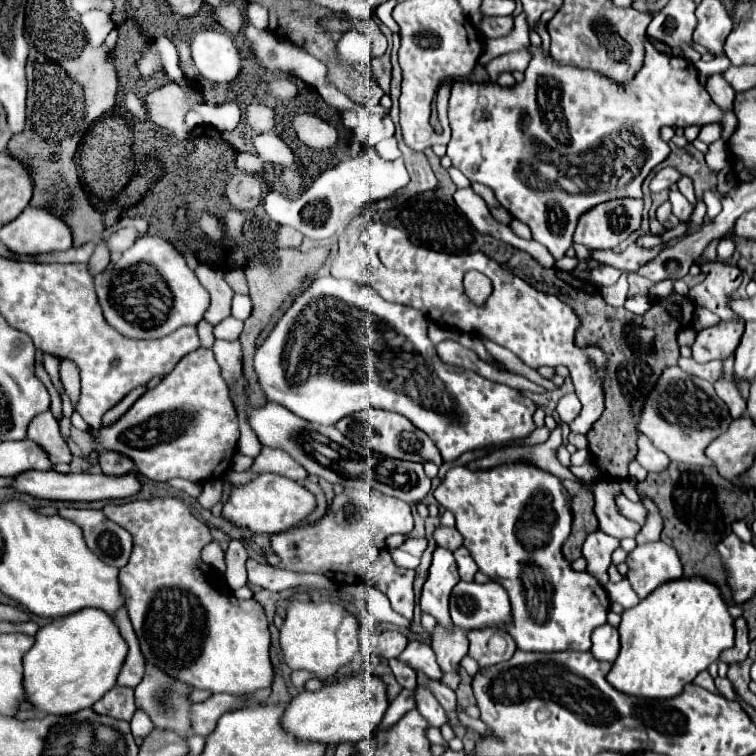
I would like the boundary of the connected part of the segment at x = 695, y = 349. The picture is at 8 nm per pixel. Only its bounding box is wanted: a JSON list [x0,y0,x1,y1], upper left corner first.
[691,322,743,364]

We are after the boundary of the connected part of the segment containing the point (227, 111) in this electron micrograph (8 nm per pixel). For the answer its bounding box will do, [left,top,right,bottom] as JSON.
[211,102,241,130]

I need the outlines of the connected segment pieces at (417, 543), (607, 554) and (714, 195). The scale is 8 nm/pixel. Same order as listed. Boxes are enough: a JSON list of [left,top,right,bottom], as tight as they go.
[[399,538,427,556],[583,530,619,586],[703,192,721,220]]

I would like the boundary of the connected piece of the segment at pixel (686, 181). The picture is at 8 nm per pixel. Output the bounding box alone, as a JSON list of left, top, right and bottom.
[677,176,697,208]

